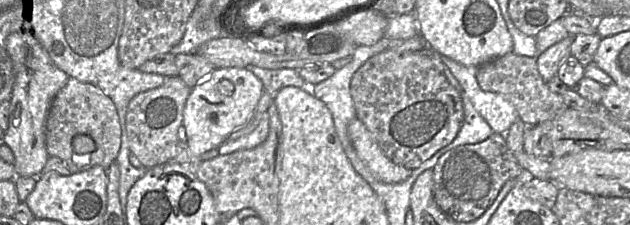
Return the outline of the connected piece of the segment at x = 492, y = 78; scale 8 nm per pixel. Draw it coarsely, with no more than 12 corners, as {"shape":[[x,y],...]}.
{"shape":[[513,52],[475,68],[484,91],[500,93],[525,124],[568,107],[538,71]]}

